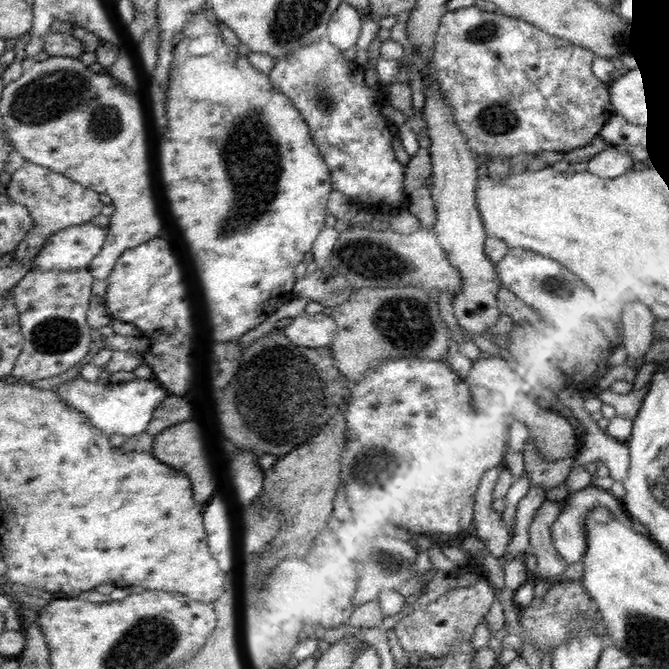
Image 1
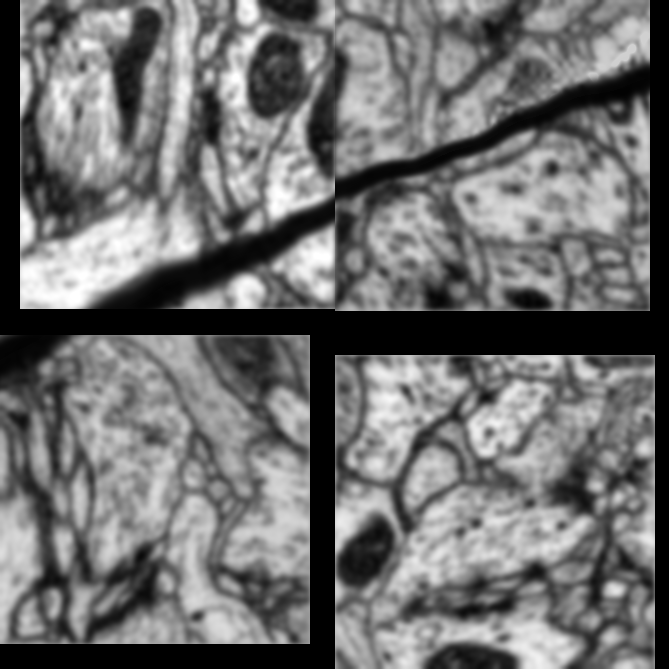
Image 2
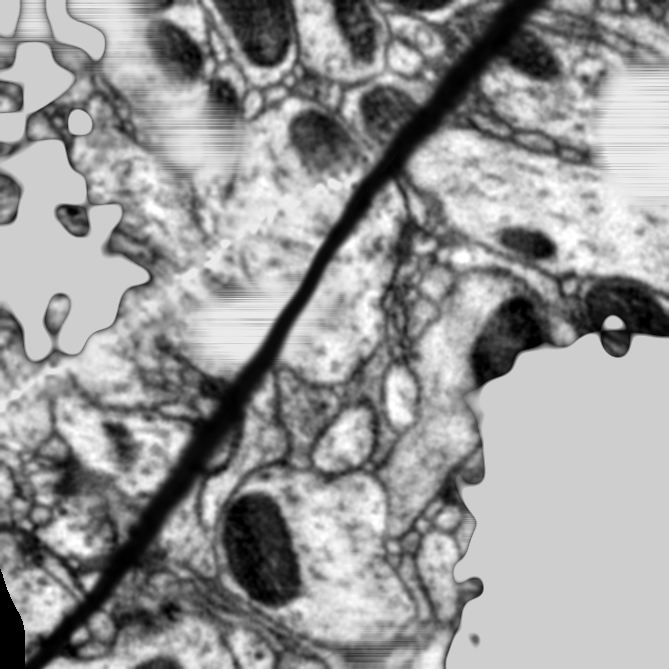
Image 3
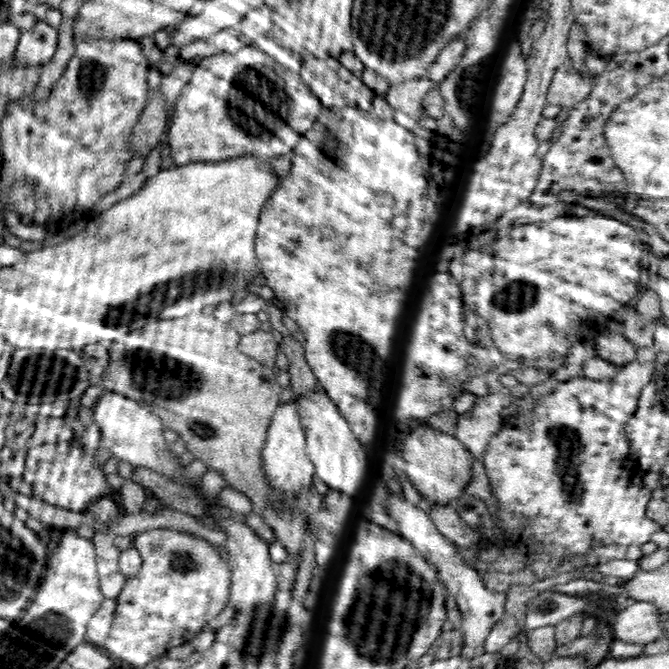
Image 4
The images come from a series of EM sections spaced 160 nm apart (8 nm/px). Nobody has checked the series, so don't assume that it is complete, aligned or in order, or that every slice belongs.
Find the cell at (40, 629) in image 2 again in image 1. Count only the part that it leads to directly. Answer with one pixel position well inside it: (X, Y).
(568, 531)

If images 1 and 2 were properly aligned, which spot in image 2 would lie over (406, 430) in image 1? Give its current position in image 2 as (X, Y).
(140, 389)

